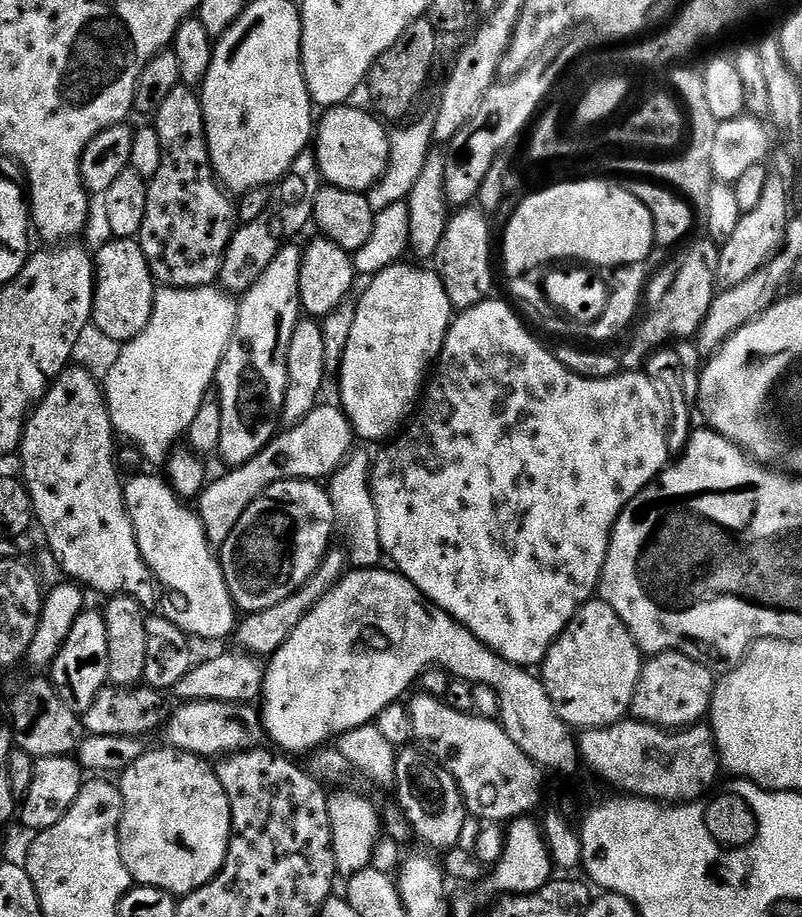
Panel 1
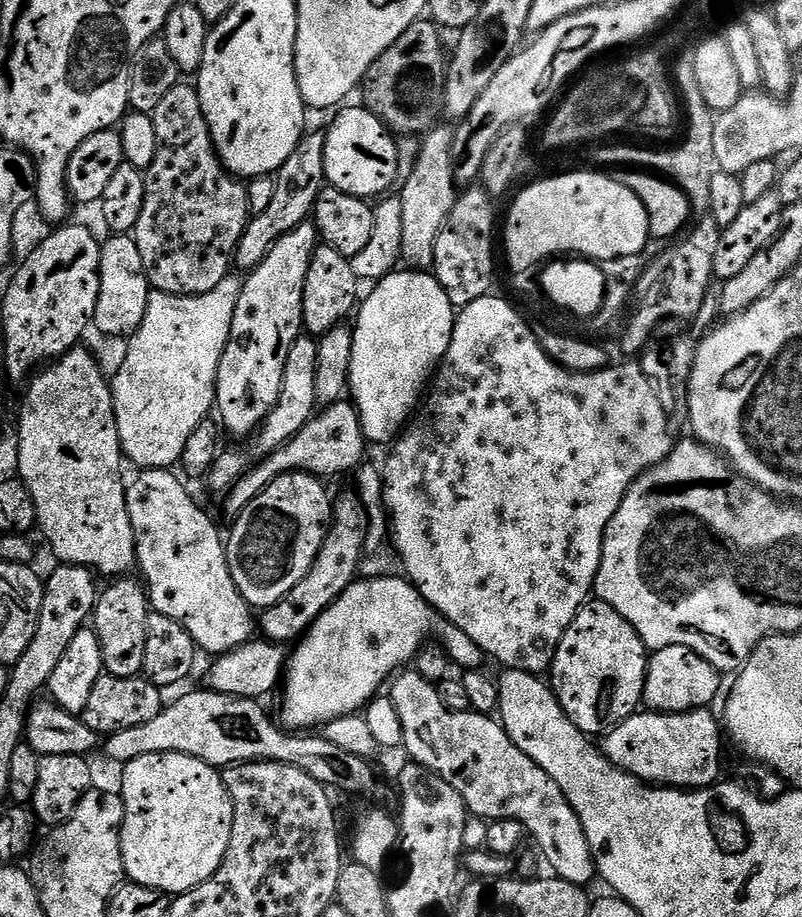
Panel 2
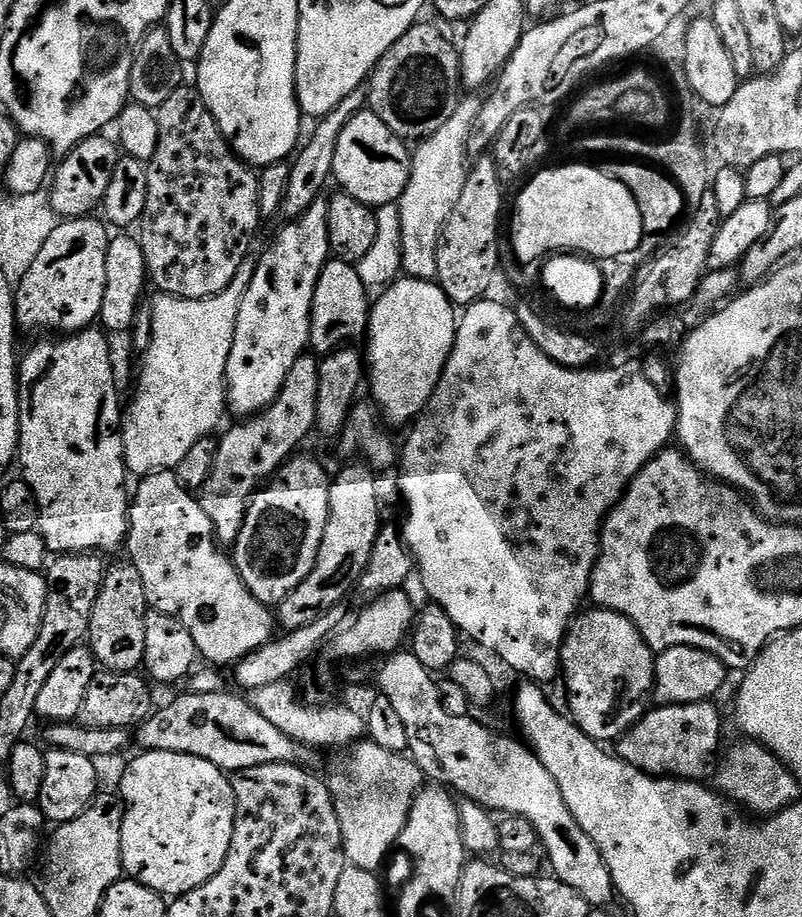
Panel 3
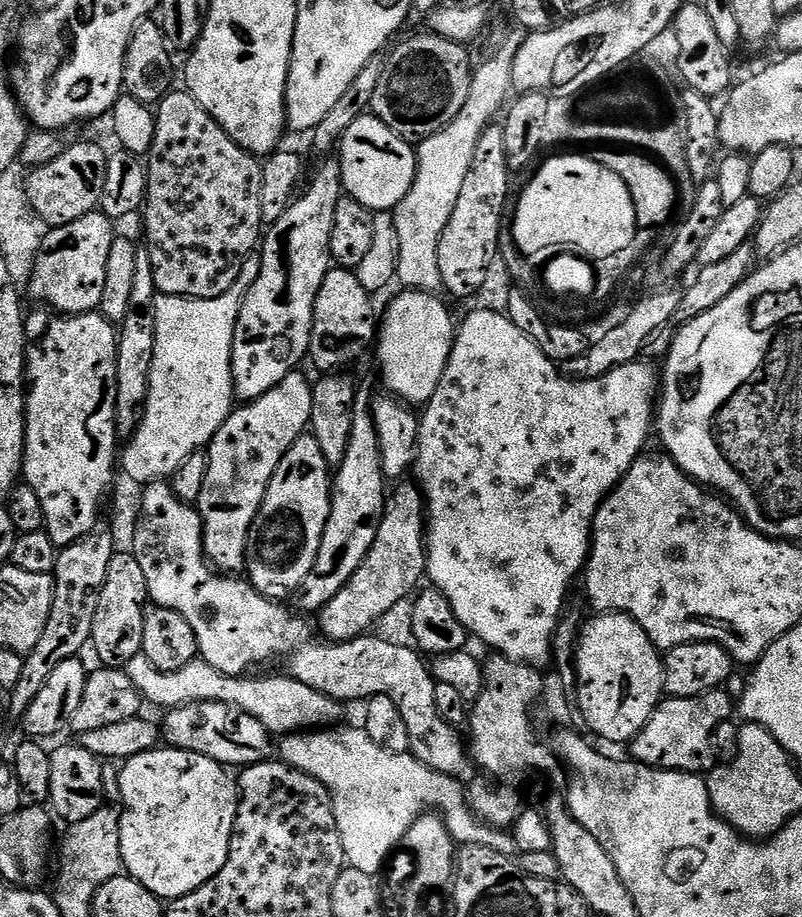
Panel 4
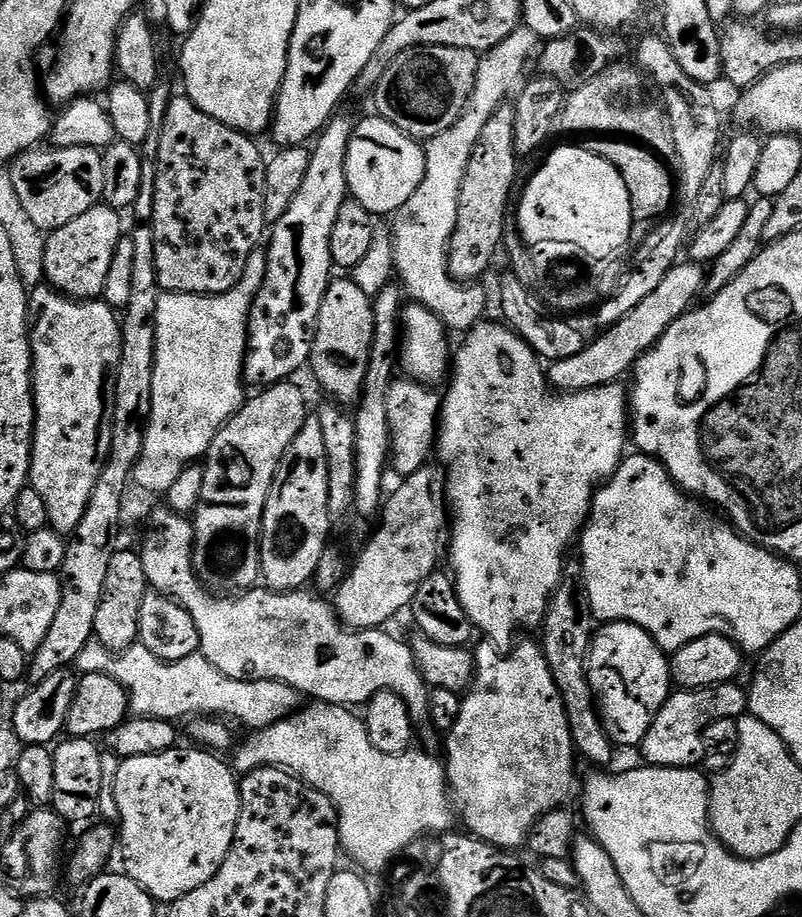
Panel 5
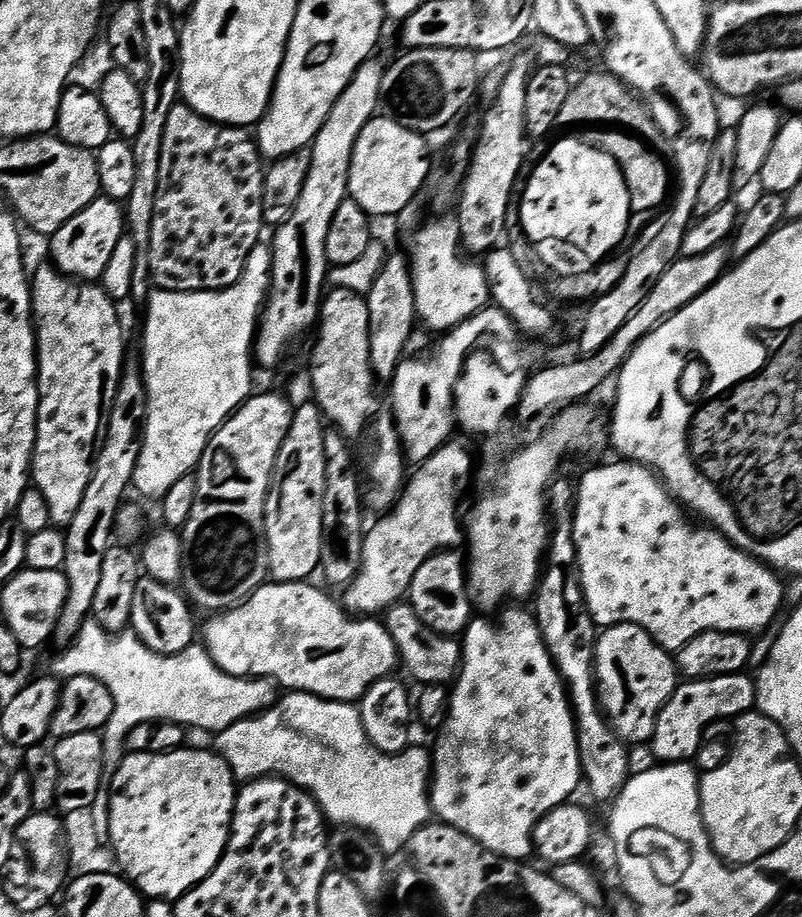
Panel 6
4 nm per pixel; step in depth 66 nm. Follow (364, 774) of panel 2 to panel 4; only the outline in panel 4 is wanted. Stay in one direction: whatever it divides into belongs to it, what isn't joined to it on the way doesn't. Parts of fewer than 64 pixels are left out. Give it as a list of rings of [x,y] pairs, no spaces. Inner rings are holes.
[[[190,702],[167,709],[163,716],[162,740],[169,748],[202,754],[225,766],[259,764],[267,761],[271,752],[273,755],[273,737],[266,730],[266,726],[262,726],[258,718],[250,718],[246,710],[238,710],[222,702]]]

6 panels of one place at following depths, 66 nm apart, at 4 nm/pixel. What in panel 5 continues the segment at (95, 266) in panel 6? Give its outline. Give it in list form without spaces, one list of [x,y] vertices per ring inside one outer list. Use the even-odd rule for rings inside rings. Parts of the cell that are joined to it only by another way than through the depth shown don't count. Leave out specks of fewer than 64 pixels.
[[[101,202],[96,207],[78,214],[74,222],[66,222],[56,232],[47,233],[44,241],[44,277],[55,291],[74,300],[95,300],[103,297],[106,274],[110,274],[110,262],[118,242],[121,213]]]

